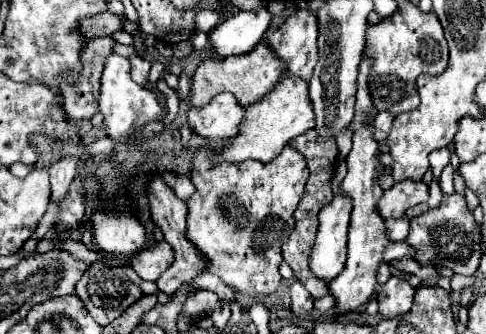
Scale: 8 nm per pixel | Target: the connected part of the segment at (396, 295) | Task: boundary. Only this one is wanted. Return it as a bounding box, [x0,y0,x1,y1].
[378,277,416,317]

